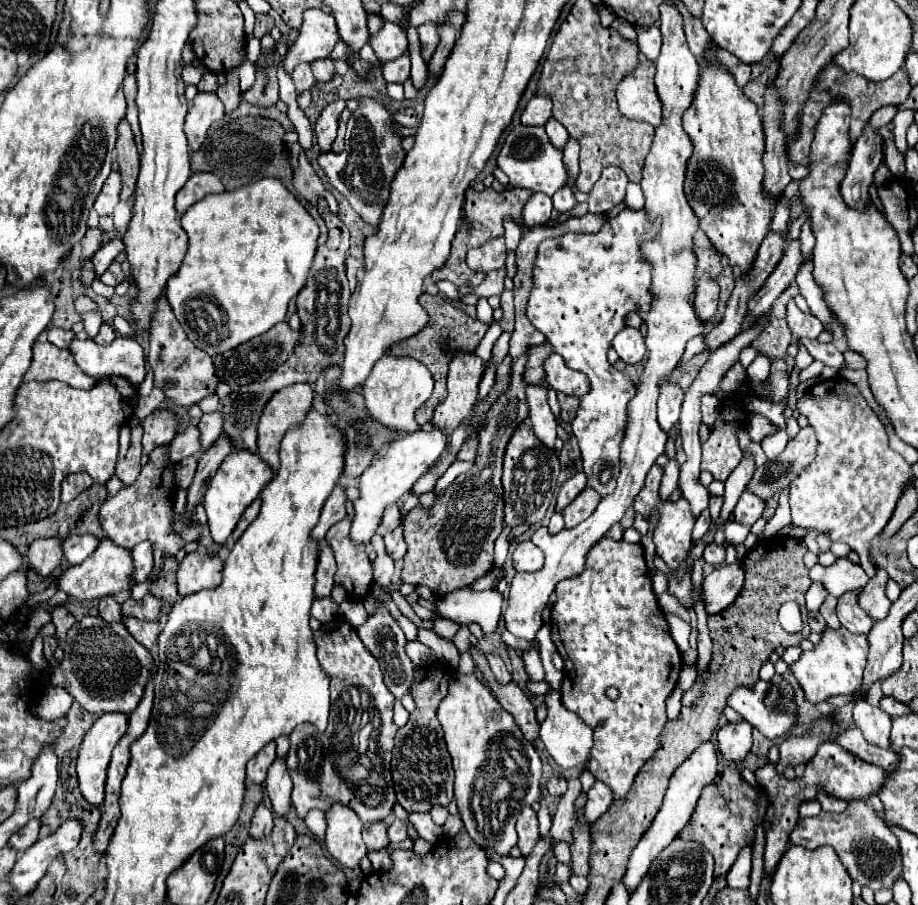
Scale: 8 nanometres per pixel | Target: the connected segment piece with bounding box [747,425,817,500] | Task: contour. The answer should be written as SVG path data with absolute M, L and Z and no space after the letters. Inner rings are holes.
M806 426L799 432L797 438L789 440L787 448L773 460L765 462L761 468L755 470L751 482L747 484L747 490L755 492L759 498L769 500L775 492L781 492L789 488L793 478L805 470L805 466L811 466L817 450L817 438L813 434L813 428Z

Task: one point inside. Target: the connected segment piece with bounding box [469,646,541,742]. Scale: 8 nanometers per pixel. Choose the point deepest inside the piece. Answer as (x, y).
(513, 699)

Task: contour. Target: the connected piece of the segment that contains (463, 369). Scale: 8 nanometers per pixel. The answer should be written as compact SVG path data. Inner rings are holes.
M457 354L449 364L447 376L447 398L435 408L431 418L431 426L437 430L445 430L445 434L453 434L457 426L469 416L473 404L477 402L477 390L483 376L483 360L475 354Z

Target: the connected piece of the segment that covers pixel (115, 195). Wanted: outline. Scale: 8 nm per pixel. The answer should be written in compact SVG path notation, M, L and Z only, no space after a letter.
M113 170L109 174L109 178L103 184L103 190L99 192L97 200L95 200L95 212L99 216L107 216L113 212L113 208L119 202L119 192L121 192L121 176L117 170Z

